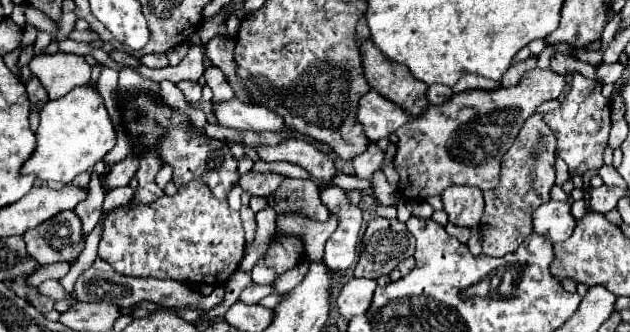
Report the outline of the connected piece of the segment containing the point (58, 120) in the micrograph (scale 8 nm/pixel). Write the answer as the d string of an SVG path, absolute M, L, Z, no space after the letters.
M76 87L66 93L66 97L48 101L40 109L36 149L22 165L22 175L36 175L40 181L70 183L76 175L92 171L94 163L100 161L114 145L116 133L104 107L104 99L92 87Z

